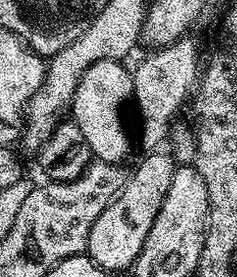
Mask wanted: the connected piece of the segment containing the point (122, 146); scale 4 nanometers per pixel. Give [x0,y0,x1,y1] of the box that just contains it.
[70,60,134,165]

